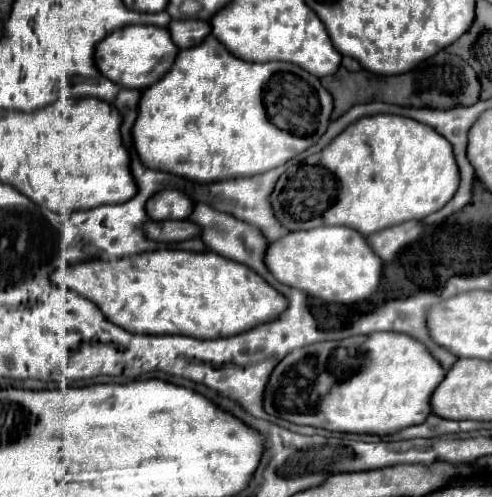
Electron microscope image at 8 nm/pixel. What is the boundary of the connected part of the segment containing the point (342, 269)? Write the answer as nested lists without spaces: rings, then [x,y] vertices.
[[[315,227],[309,231],[287,233],[267,245],[265,265],[279,283],[301,289],[309,297],[325,303],[343,305],[367,299],[377,289],[383,267],[365,237],[347,227]]]

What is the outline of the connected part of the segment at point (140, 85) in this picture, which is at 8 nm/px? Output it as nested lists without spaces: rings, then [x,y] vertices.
[[[127,25],[111,35],[107,35],[95,47],[95,65],[97,69],[119,87],[127,89],[147,89],[157,83],[173,65],[179,49],[169,39],[169,31],[155,25]]]

